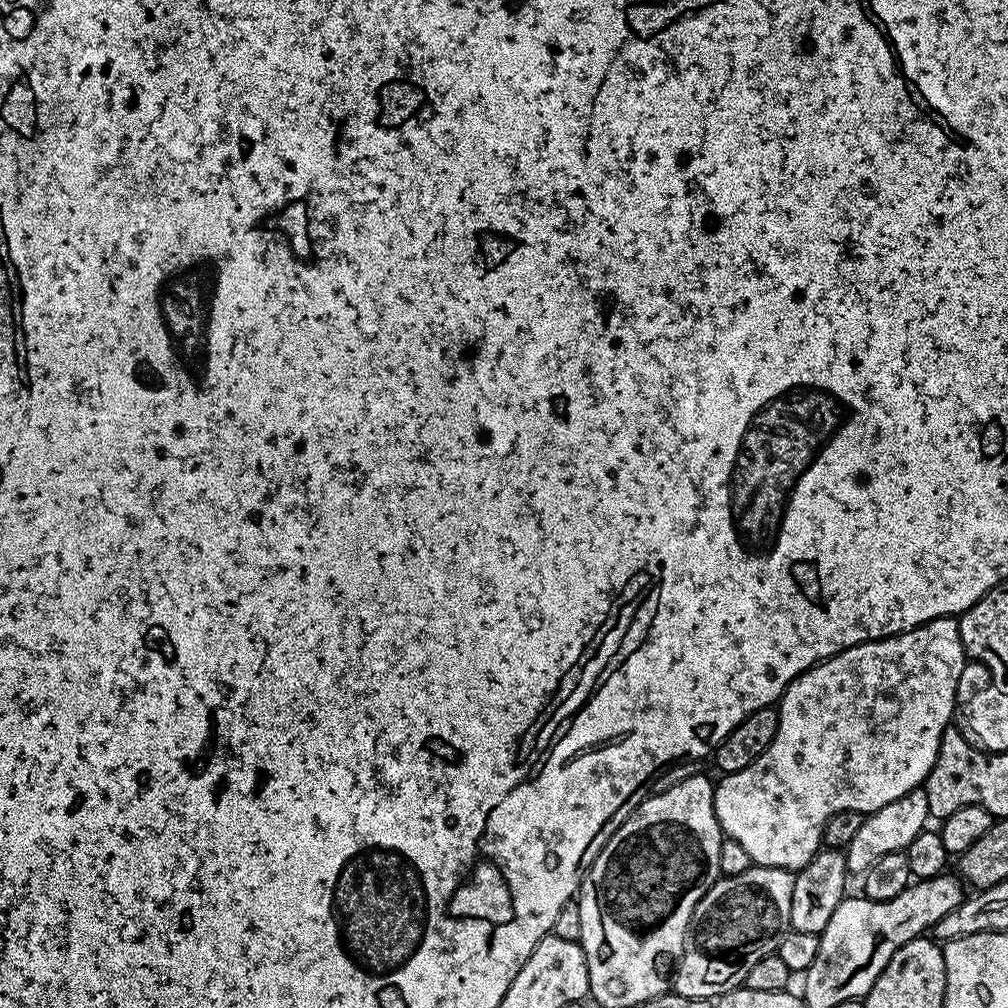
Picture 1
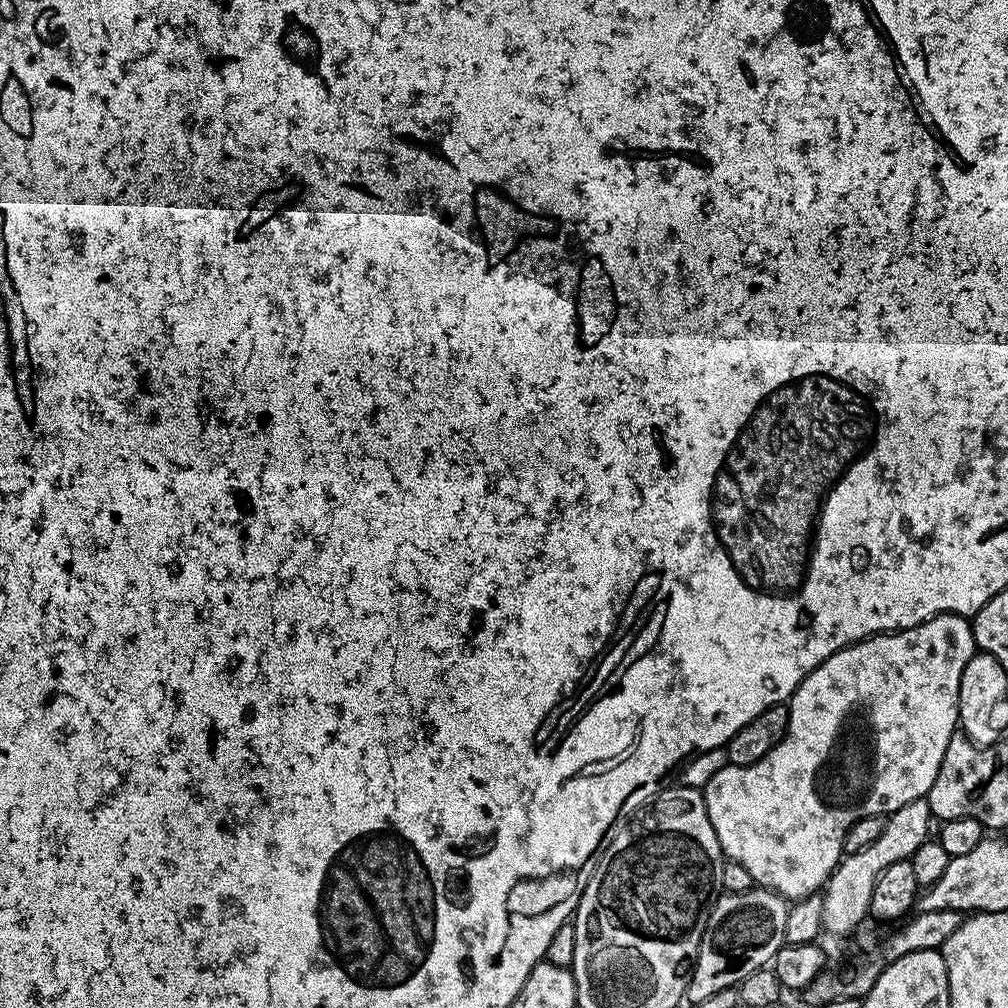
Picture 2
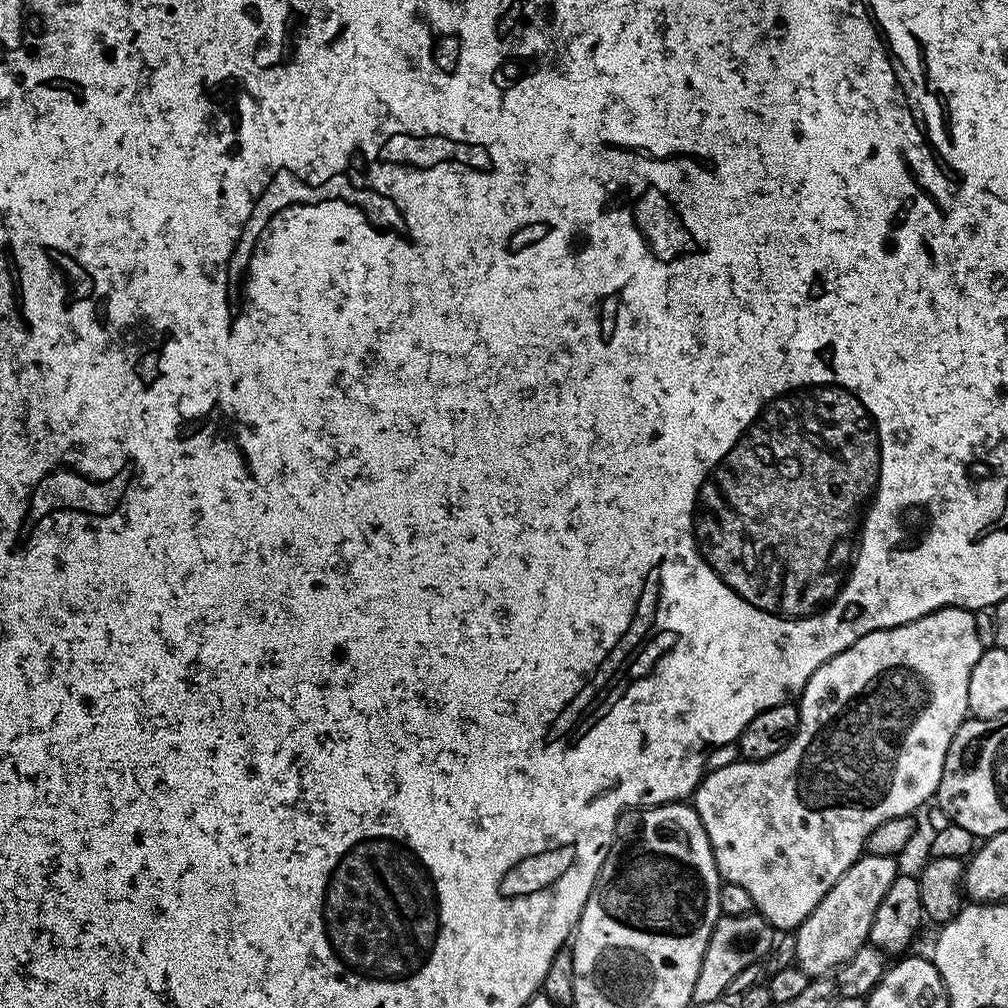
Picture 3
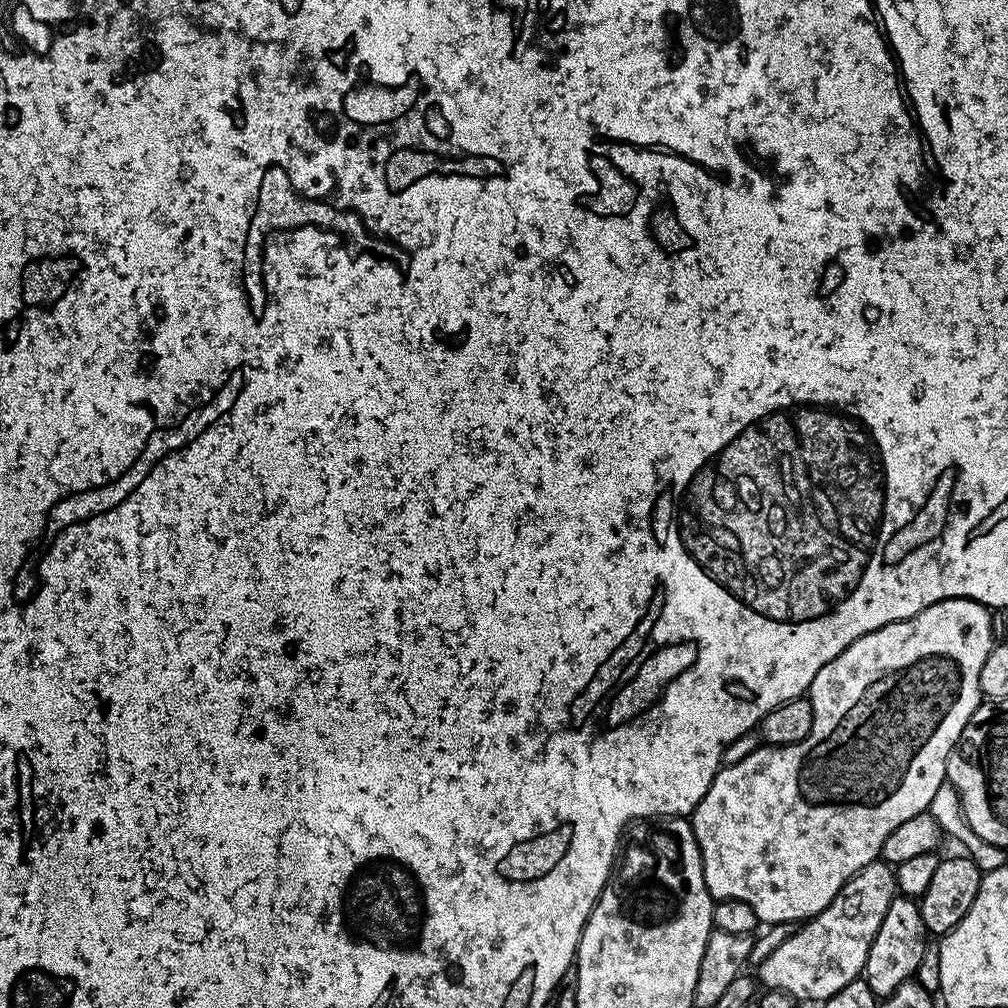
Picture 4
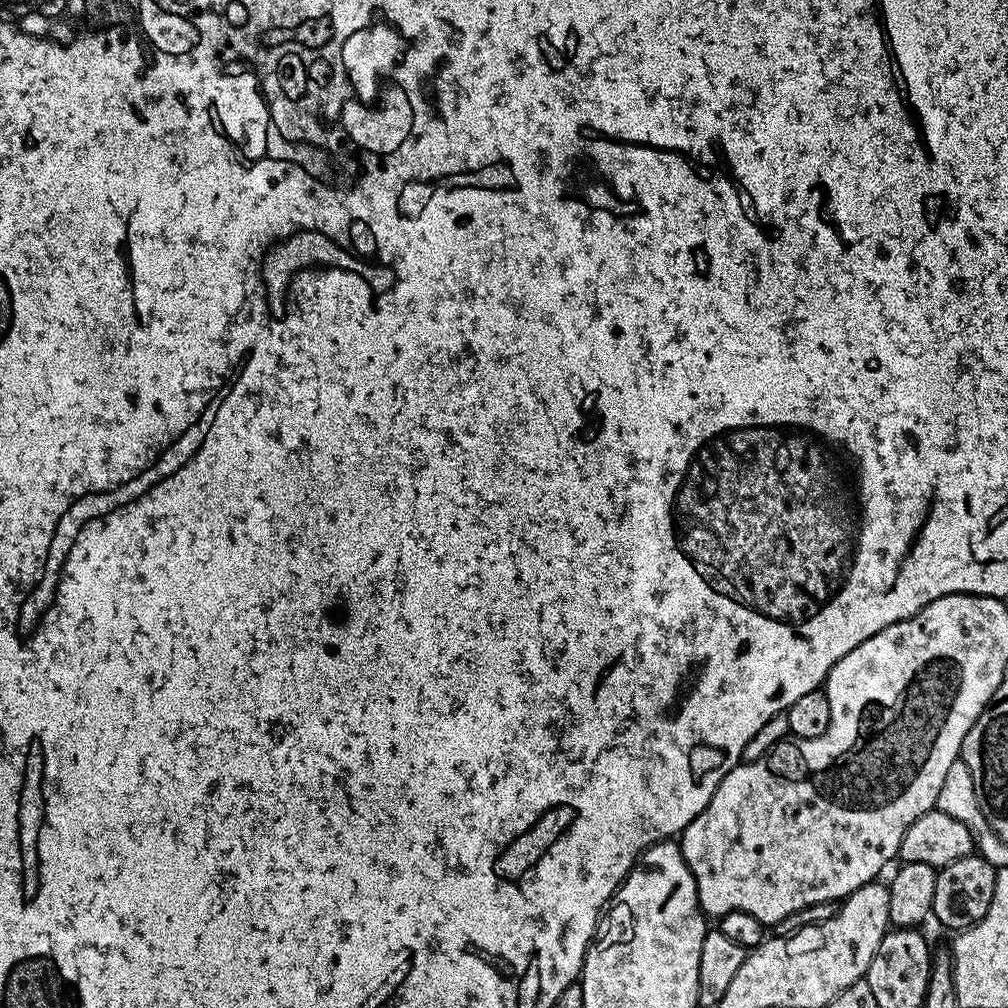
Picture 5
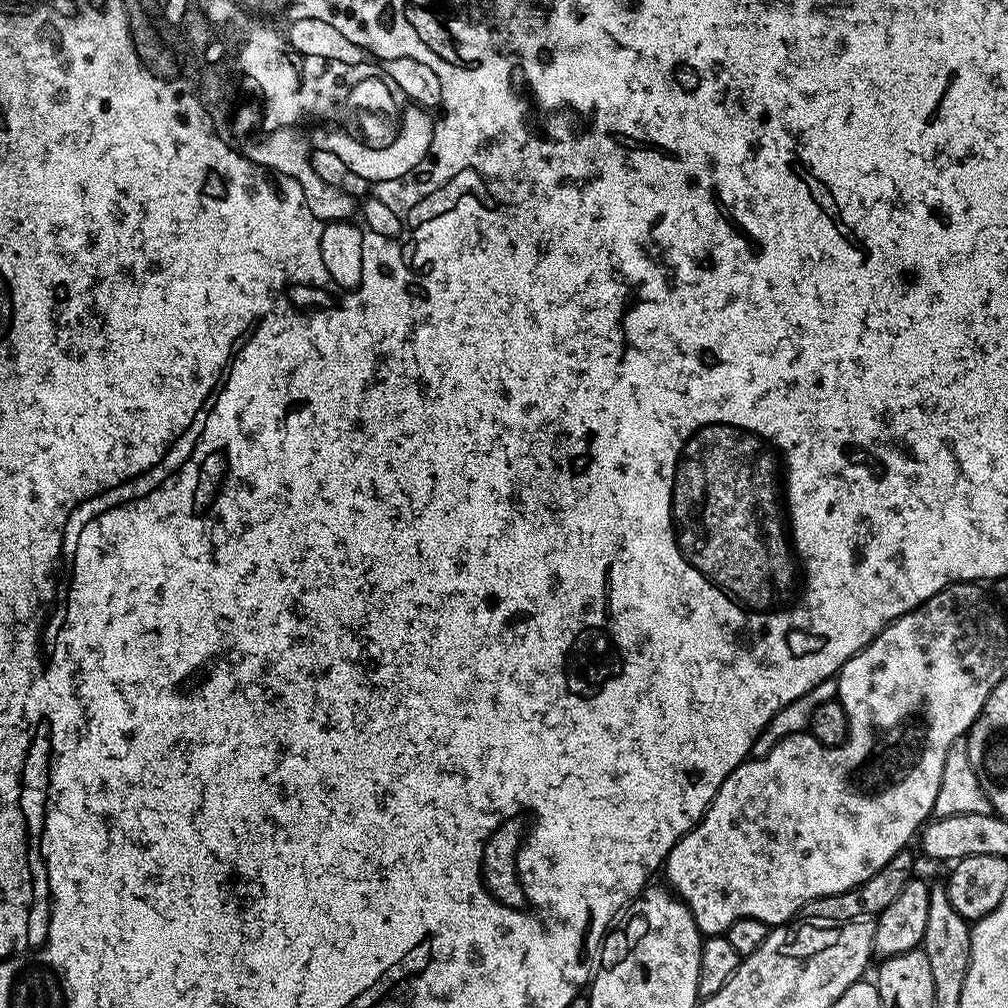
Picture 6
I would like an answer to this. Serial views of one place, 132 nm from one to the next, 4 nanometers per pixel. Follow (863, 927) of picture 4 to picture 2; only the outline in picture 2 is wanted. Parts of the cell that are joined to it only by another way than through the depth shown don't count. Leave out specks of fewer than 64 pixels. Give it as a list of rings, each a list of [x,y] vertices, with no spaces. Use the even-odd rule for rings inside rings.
[[[927,799],[906,802],[898,810],[894,810],[884,821],[882,834],[866,846],[866,850],[858,850],[858,854],[844,856],[836,869],[832,871],[832,876],[828,879],[826,887],[823,889],[824,899],[824,921],[823,927],[830,930],[836,936],[844,936],[847,932],[852,932],[868,916],[870,906],[870,894],[874,894],[874,882],[890,866],[899,860],[911,860],[914,850],[922,846],[924,841],[929,839],[928,822],[933,819],[932,811]]]

